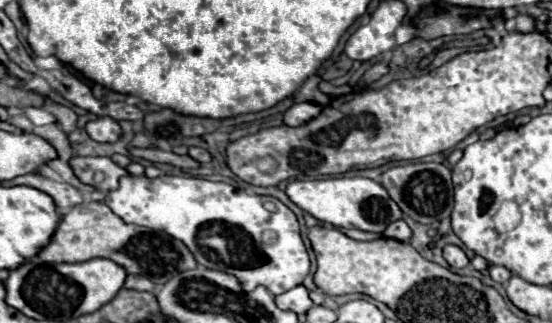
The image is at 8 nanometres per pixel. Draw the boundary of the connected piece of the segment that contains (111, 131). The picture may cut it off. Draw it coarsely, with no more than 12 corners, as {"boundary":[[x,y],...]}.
{"boundary":[[112,117],[88,121],[84,131],[100,143],[118,141],[122,129]]}

